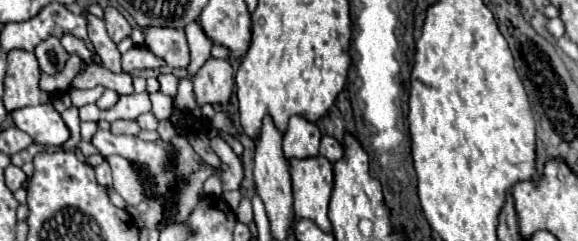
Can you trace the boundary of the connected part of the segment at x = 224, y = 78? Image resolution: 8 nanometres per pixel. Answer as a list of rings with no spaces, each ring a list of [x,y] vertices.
[[[210,56],[204,62],[204,66],[196,72],[192,82],[194,82],[197,107],[189,111],[189,114],[196,120],[201,120],[201,107],[206,102],[224,104],[230,100],[232,86],[234,86],[234,70],[228,60],[216,60]]]

